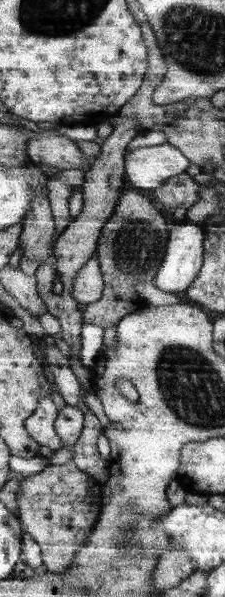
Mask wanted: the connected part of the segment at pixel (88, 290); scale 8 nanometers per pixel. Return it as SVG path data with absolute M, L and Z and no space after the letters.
M94 256L90 264L86 264L76 276L74 296L80 304L88 306L88 304L98 304L98 300L104 298L104 290L106 290L106 280L104 280L102 264L100 258Z

